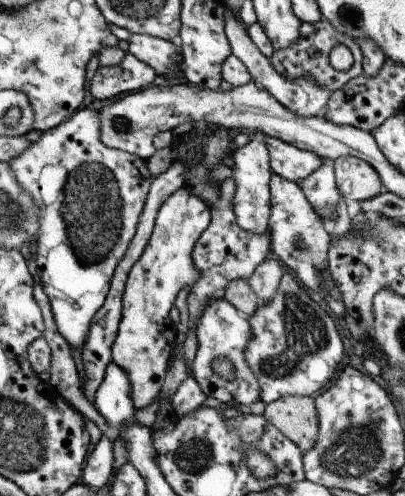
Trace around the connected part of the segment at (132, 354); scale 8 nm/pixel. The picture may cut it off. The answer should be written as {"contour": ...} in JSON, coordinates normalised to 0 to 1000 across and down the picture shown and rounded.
{"contour":[[[454,377],[437,381],[435,389],[427,389],[395,415],[378,468],[353,512],[319,546],[301,601],[299,645],[274,700],[274,730],[304,744],[316,758],[323,776],[323,802],[338,827],[356,825],[373,815],[407,770],[417,724],[432,708],[437,673],[435,655],[420,641],[417,627],[435,607],[440,587],[457,575],[477,577],[496,552],[474,526],[472,510],[494,474],[516,460],[523,435],[516,417],[496,401],[469,393]]]}

